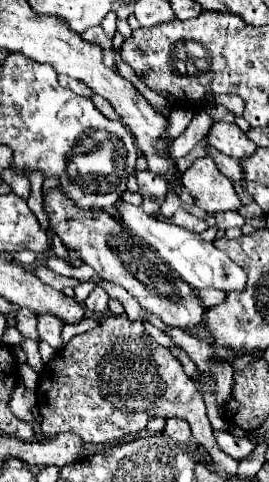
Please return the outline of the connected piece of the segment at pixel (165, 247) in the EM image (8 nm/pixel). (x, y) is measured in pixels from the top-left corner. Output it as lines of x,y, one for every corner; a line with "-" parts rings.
120,202
118,206
120,220
128,230
132,230
138,238
142,238
146,244
150,244
158,256
170,264
170,268
192,288
216,288
224,292
244,292
246,288
246,272
234,264
224,252
220,252
212,242
204,242
198,234
188,232
180,226
174,226
170,222
162,222
150,214
146,214
140,206
132,206
126,202

